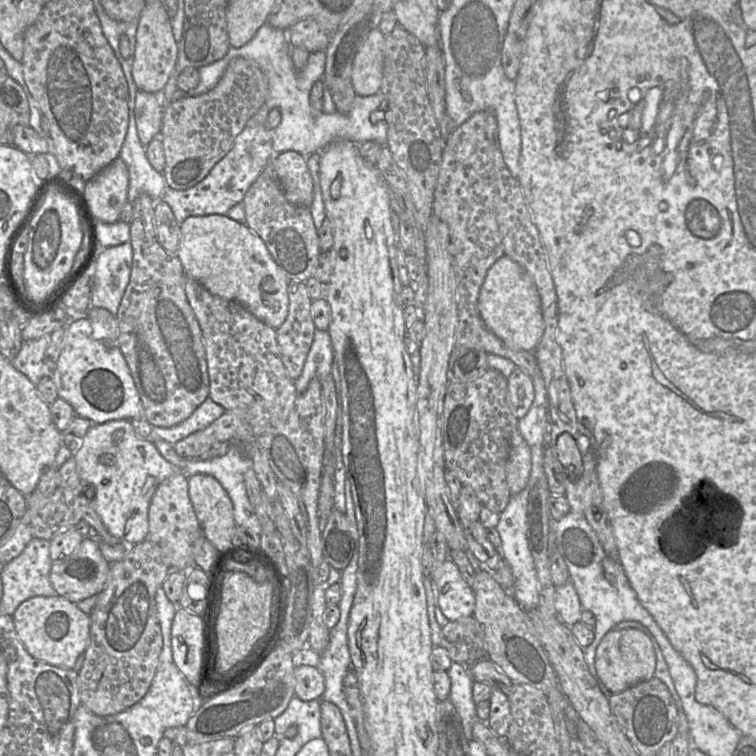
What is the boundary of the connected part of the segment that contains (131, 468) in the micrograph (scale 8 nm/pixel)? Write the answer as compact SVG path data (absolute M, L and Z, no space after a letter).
M111 420L93 424L74 452L78 474L93 486L93 507L111 535L125 544L148 538L148 512L157 487L166 479L183 473L163 458L150 439L136 435L131 421Z

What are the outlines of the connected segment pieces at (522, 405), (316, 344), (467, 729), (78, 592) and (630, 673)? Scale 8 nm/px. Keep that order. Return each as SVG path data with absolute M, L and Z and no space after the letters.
M516 367L507 379L507 404L513 415L521 419L529 411L534 400L532 377Z
M316 329L302 372L294 381L297 394L303 393L313 378L322 380L331 374L333 362L334 353L328 332Z
M453 662L447 670L451 680L449 700L454 705L462 723L464 735L467 740L473 739L473 723L477 718L476 704L472 697L473 678L467 666Z
M84 537L69 557L53 562L50 583L59 596L76 604L104 589L110 563L103 557L99 542Z
M638 629L610 630L601 639L595 652L595 670L606 687L614 694L639 682L649 680L655 673L655 654L649 638Z

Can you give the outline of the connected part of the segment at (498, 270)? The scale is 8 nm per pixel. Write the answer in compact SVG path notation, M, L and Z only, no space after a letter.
M509 256L500 257L487 271L480 289L478 311L486 327L512 350L534 351L544 332L541 299L532 279Z

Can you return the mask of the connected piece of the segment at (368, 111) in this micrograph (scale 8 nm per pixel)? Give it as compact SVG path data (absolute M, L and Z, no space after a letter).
M266 22L258 29L247 44L239 48L230 46L227 54L222 59L199 68L200 80L194 89L183 92L177 87L177 78L180 73L179 71L175 71L174 68L163 89L166 104L182 96L195 97L213 89L225 72L230 60L234 57L243 57L253 61L265 74L268 81L267 98L257 113L247 121L246 126L264 126L266 129L272 129L268 123L270 110L278 108L281 112L281 122L274 129L272 141L274 154L295 151L306 157L323 151L335 141L343 140L349 140L356 145L370 141L381 146L387 146L388 124L384 119L376 123L371 121L373 112L385 109L385 96L380 91L371 96L356 95L352 108L347 114L340 114L338 112L333 114L313 114L309 102L310 92L316 81L323 80L326 53L325 51L310 53L306 66L302 70L297 70L292 61L291 49L292 46L288 41L287 31L273 28Z

